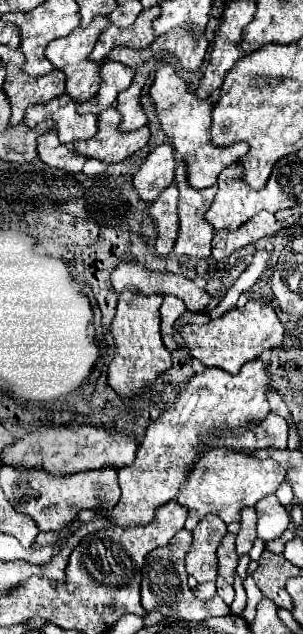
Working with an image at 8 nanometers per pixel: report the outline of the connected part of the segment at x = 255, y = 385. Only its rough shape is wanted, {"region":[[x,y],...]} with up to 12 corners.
{"region":[[262,359],[190,377],[118,469],[120,527],[176,499],[200,435],[270,413]]}

